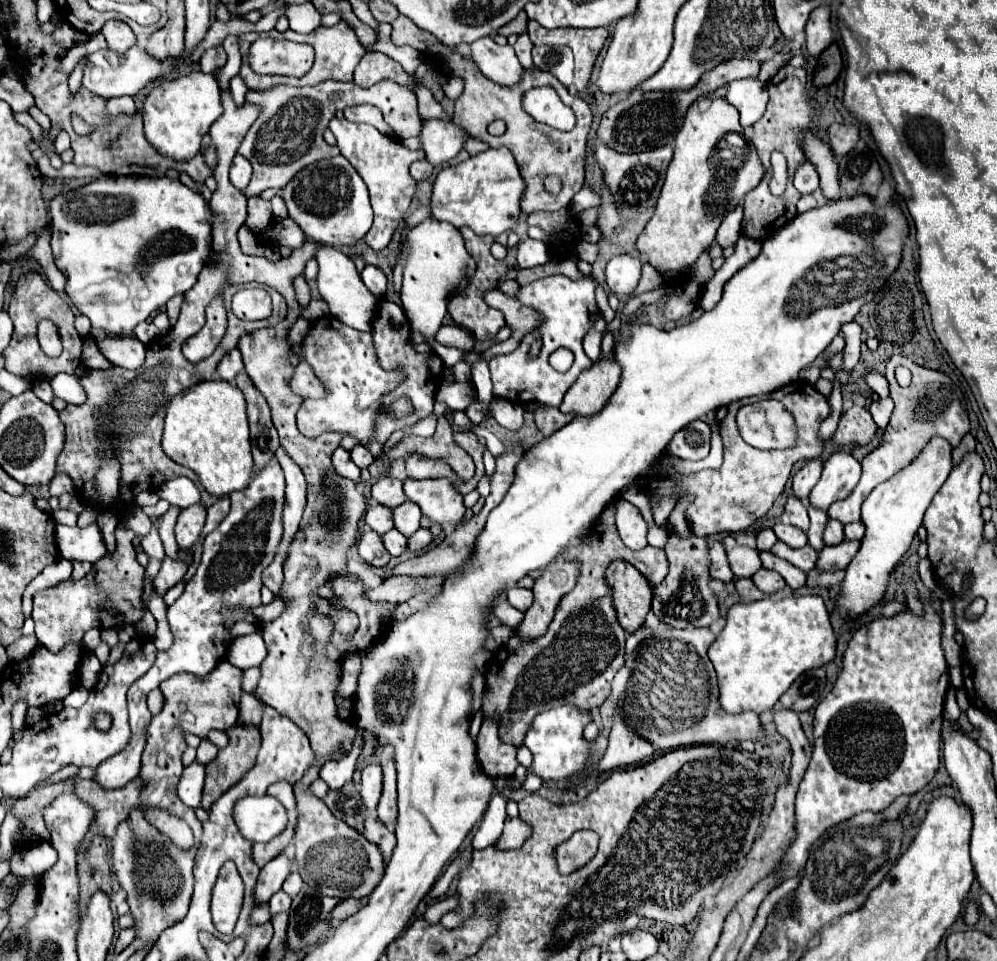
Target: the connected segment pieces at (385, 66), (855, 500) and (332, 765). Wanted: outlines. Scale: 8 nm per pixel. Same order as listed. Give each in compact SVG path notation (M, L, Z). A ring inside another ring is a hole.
M381 52L365 54L363 60L361 60L361 64L357 66L357 72L355 72L355 80L353 82L359 84L359 86L373 86L381 78L397 80L399 84L411 86L415 90L413 78L395 60L391 60L389 56L385 56Z
M891 356L887 366L885 366L885 378L889 380L889 396L895 402L895 410L893 410L891 420L889 420L887 428L883 432L881 444L861 460L863 476L859 480L857 488L851 492L851 496L847 496L845 500L833 502L827 510L827 516L833 518L833 520L839 520L841 524L857 522L861 504L869 496L869 492L877 484L889 480L893 474L897 474L899 470L909 466L921 454L921 450L925 448L925 444L933 436L941 436L951 444L951 448L957 448L961 438L969 432L969 416L965 414L965 406L961 402L963 394L951 382L949 376L945 376L941 372L935 372L935 370L929 370L929 368L923 368L923 366L917 366L907 356ZM899 364L907 366L913 372L913 382L911 382L909 388L901 388L895 380L893 372Z
M361 736L355 738L353 752L351 752L347 758L335 760L335 762L331 760L331 762L327 762L327 764L321 768L321 772L319 772L321 780L325 780L331 790L339 790L345 782L351 780L351 776L353 776L353 772L355 772L355 762L357 762L359 752L361 752Z

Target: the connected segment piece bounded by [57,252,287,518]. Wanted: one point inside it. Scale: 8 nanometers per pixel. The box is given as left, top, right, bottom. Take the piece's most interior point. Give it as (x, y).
(132, 423)

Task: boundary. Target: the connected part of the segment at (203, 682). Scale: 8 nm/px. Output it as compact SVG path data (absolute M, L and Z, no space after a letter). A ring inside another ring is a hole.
M223 660L205 678L197 678L193 674L175 674L173 678L165 680L159 686L159 690L165 696L165 706L157 716L153 716L151 726L147 730L147 746L141 756L141 774L139 774L145 782L145 788L141 792L141 802L145 806L165 808L171 814L187 820L193 834L197 836L197 842L201 836L201 822L197 820L195 812L189 806L185 806L177 796L177 784L183 770L181 754L187 748L185 734L194 734L205 739L209 730L227 730L237 724L239 694L241 694L239 672L241 672L239 668ZM235 694L237 694L237 702L235 702Z

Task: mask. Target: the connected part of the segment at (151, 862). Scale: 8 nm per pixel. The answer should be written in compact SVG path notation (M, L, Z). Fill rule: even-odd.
M131 812L129 820L119 824L117 834L113 838L113 868L119 878L121 888L127 892L127 904L131 908L133 918L137 920L135 930L137 930L137 938L141 942L147 942L147 940L155 942L157 936L167 926L173 926L187 914L187 906L189 906L191 892L193 892L193 856L195 856L195 852L197 852L197 842L187 854L183 854L181 850L175 850L175 846L171 846L171 842L167 842L167 838L163 838L163 834L159 834L149 822L145 822L141 812Z

